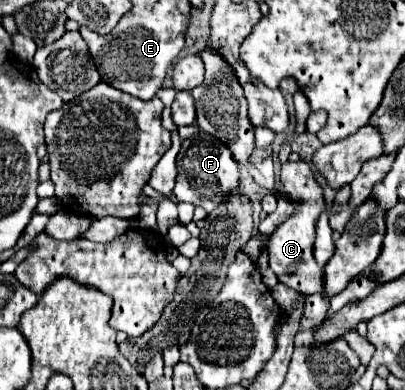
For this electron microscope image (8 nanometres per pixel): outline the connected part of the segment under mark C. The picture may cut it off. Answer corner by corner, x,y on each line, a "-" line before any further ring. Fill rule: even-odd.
287,161
281,167
281,187
283,191
287,191
293,199
301,201
295,215
289,217
285,223
281,223
277,227
277,231
266,238
266,244
257,260
257,269
265,270
268,268
268,248
269,247
269,267
273,269
273,273
277,275
277,279
281,283
285,283
287,287
301,291
305,295
313,295
313,293
321,293
323,291
323,273
321,267
315,263
313,259
313,241
315,241
315,223
319,213
325,209
325,201
323,201
323,191
317,185
311,167
305,161
297,161
291,163
-
269,242
269,245
267,245
-
315,265
315,267
311,267

